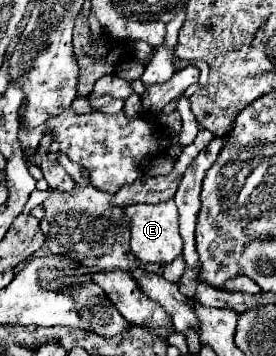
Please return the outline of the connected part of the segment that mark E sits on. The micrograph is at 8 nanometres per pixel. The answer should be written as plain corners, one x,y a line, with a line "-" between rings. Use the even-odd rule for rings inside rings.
175,201
157,205
135,203
125,207
125,217
131,221
131,251
141,263
171,263
183,251
183,239
179,235
179,213

